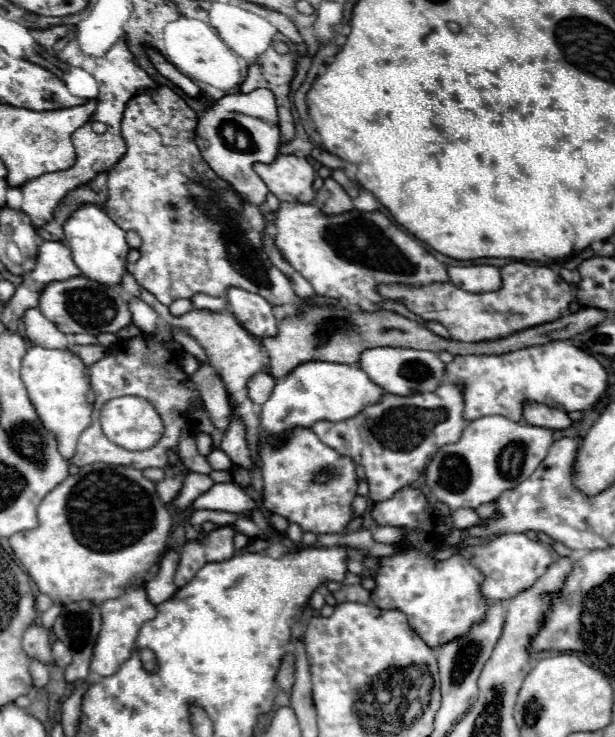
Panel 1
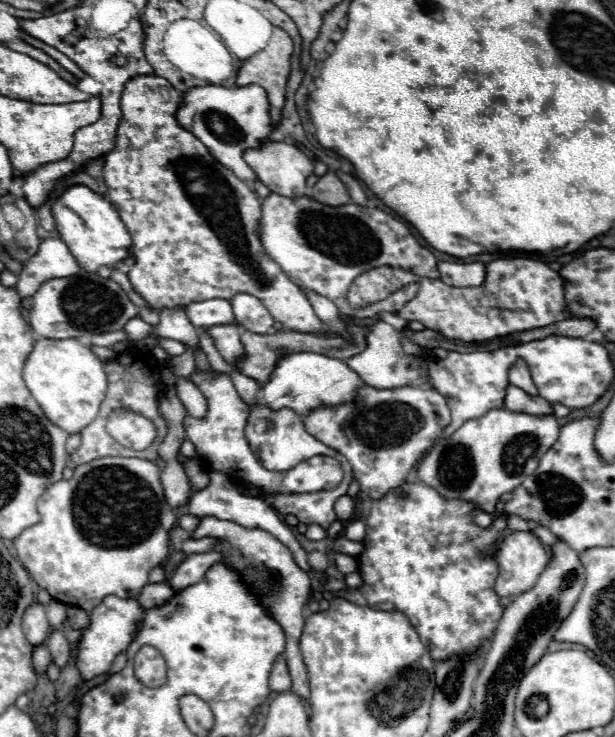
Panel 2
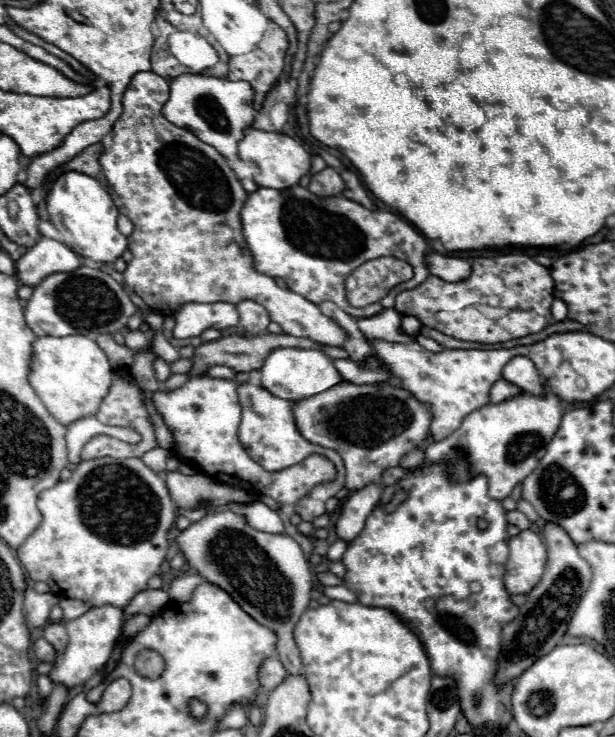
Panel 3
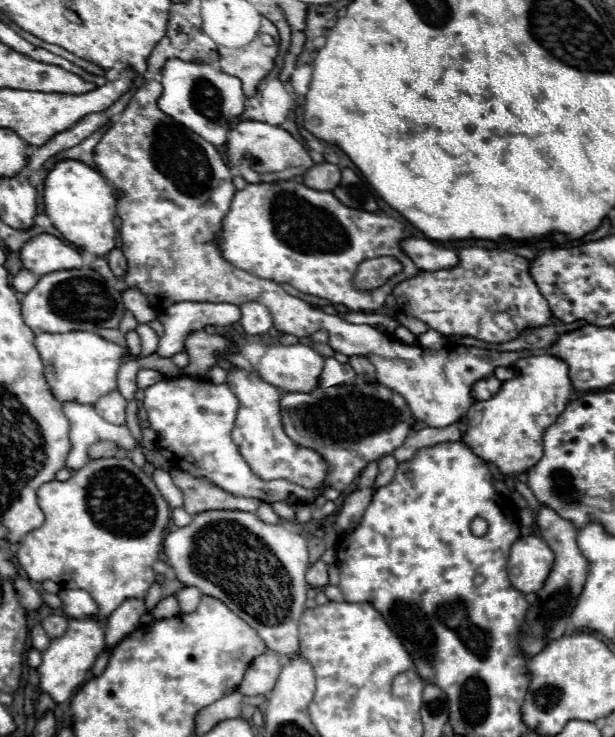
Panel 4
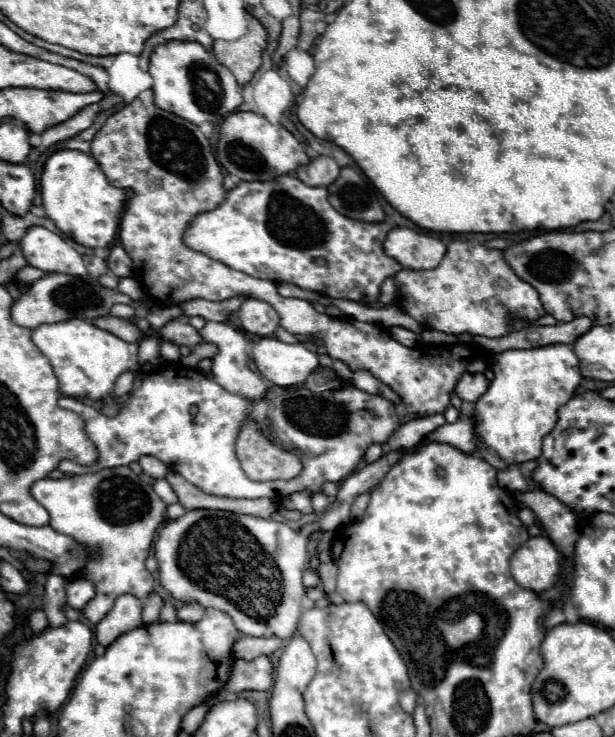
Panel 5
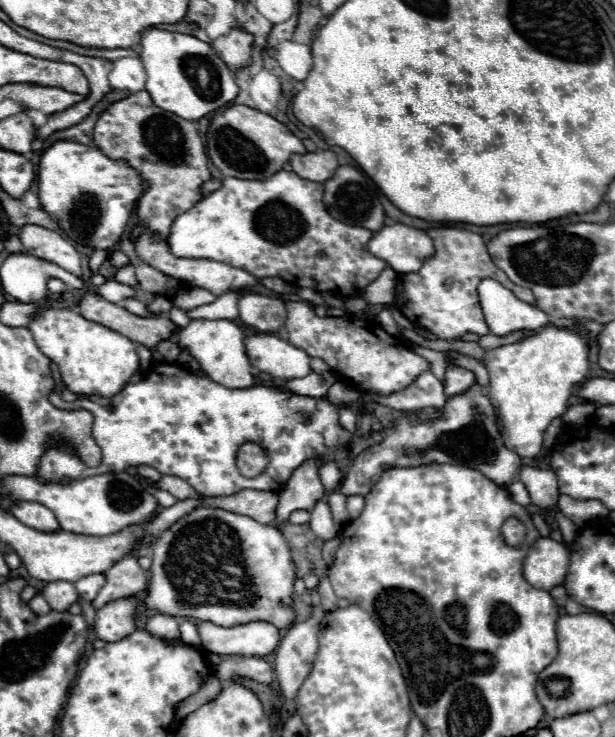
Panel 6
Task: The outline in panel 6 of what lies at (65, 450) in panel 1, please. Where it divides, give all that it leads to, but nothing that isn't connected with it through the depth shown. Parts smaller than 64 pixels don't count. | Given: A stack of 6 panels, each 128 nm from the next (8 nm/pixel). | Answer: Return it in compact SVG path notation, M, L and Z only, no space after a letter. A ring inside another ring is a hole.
M78 306L70 309L50 308L32 320L28 328L40 352L44 352L60 368L62 382L74 394L114 396L140 366L136 344L132 340L102 324L84 320Z

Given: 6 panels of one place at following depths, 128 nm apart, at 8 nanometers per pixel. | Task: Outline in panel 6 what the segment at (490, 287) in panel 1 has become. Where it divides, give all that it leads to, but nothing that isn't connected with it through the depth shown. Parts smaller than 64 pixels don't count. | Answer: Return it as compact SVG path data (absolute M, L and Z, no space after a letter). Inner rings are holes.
M392 224L378 230L378 234L374 234L374 238L370 240L368 248L374 256L382 258L394 272L408 274L418 272L424 260L432 256L434 242L426 232L418 228Z

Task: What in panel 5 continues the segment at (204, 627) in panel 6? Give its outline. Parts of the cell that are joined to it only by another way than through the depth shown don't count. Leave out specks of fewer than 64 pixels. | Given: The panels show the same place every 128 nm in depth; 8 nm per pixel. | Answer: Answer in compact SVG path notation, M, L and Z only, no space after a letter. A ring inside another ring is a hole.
M240 638L234 646L234 658L244 658L244 660L254 660L262 654L272 654L278 648L282 648L282 640L278 638Z

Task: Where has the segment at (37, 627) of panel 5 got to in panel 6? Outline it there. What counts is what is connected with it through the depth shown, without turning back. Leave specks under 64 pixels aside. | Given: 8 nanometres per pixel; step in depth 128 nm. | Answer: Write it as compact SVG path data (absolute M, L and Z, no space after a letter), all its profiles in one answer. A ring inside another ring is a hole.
M36 594L36 596L28 602L28 606L30 606L30 610L32 610L34 614L38 614L38 616L42 616L42 614L48 614L48 612L50 612L48 602L46 602L40 594Z

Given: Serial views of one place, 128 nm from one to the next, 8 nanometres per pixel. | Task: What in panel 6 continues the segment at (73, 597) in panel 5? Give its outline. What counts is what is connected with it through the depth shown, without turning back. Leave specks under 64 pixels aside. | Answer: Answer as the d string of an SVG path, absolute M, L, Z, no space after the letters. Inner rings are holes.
M90 574L90 576L84 576L78 582L74 582L74 588L84 602L92 602L96 598L98 590L102 588L102 584L104 584L104 574Z

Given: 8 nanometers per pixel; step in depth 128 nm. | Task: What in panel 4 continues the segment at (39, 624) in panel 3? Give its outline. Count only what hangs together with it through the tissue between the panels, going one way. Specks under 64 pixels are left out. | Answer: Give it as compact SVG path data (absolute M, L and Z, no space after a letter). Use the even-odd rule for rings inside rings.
M16 578L14 580L14 588L16 588L16 594L18 594L18 600L20 604L28 610L28 612L36 612L44 606L44 598L42 594L30 584L28 578Z

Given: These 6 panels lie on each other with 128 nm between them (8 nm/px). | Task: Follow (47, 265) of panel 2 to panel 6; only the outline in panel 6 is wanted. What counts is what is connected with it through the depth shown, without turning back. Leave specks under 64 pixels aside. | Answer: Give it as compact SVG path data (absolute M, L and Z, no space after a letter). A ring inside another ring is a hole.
M30 224L30 226L24 226L20 230L18 238L24 244L28 254L42 258L42 260L48 260L52 264L58 264L66 272L82 278L80 254L62 234L48 230L48 228L42 228L42 226Z

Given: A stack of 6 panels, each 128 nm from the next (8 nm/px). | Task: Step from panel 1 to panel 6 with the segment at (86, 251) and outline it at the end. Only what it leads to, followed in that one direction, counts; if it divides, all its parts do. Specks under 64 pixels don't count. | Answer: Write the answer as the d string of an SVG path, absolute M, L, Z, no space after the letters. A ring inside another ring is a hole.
M68 140L54 142L40 158L38 168L38 198L42 208L54 218L54 222L78 244L92 246L94 250L112 250L116 248L126 224L132 216L136 200L142 194L142 178L126 162L114 162L106 158L94 146L82 146Z

